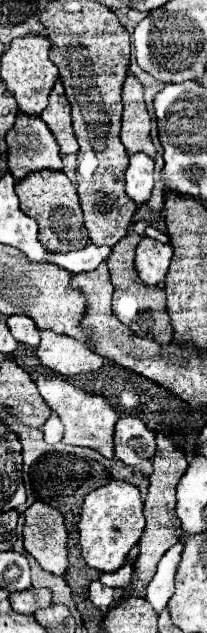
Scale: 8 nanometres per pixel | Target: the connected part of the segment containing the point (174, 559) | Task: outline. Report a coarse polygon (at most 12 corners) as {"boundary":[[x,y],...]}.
{"boundary":[[182,544],[162,556],[158,572],[146,588],[156,614],[166,608],[176,590]]}

